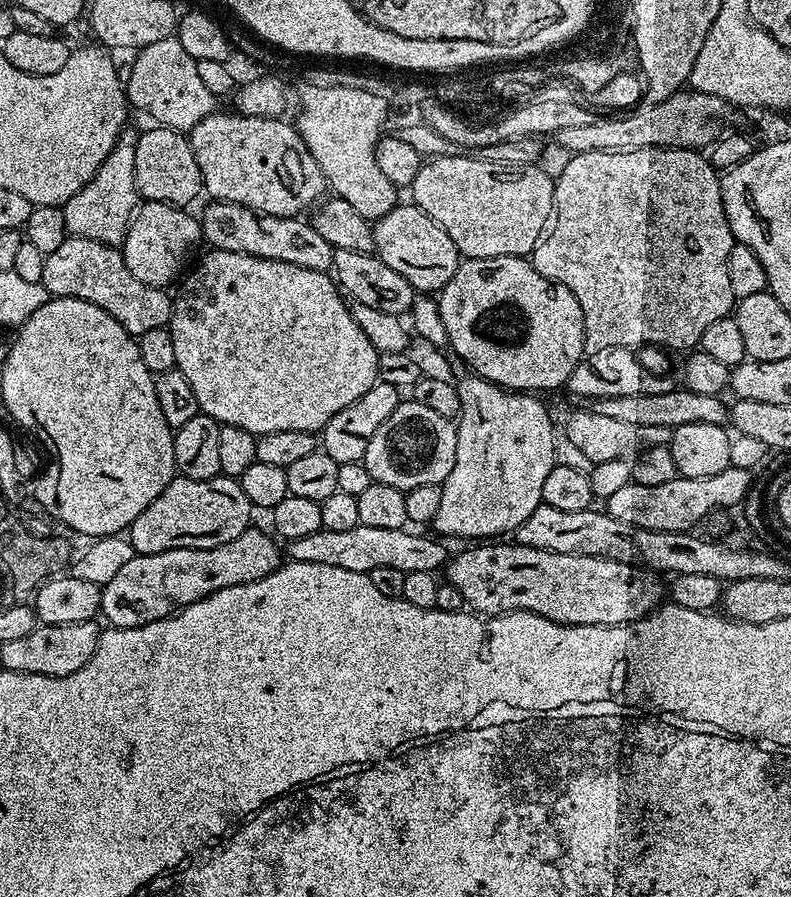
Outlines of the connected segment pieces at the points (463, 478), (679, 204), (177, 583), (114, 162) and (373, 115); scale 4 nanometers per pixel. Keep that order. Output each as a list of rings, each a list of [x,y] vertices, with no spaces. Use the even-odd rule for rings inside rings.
[[[467,374],[461,380],[455,381],[456,393],[460,399],[460,415],[455,417],[456,426],[456,448],[452,452],[452,468],[448,472],[448,477],[444,483],[440,485],[441,501],[438,502],[437,513],[431,520],[431,527],[436,527],[441,532],[439,535],[444,536],[469,536],[469,541],[476,542],[481,538],[500,538],[503,532],[508,534],[515,533],[518,526],[522,526],[522,522],[526,522],[526,518],[530,518],[530,514],[534,514],[534,510],[542,502],[542,482],[546,480],[546,474],[550,474],[550,470],[558,463],[556,456],[556,440],[552,437],[552,420],[548,417],[548,408],[540,400],[535,400],[535,395],[522,392],[519,390],[509,390],[501,388],[498,384],[492,384],[488,380],[475,374]]]
[[[639,148],[625,152],[581,152],[573,155],[572,160],[555,177],[556,198],[554,219],[546,235],[532,251],[531,262],[534,270],[555,284],[566,286],[570,294],[578,300],[581,322],[584,328],[584,351],[591,354],[606,350],[610,346],[639,349],[639,344],[665,344],[668,348],[692,350],[699,345],[702,334],[710,322],[718,322],[729,315],[734,308],[734,297],[730,290],[730,277],[726,271],[726,258],[730,258],[733,246],[732,231],[722,206],[722,190],[717,169],[708,162],[707,155],[695,148]]]
[[[250,526],[242,534],[238,534],[238,538],[234,538],[234,542],[226,542],[222,546],[214,546],[213,548],[175,548],[174,550],[166,550],[165,552],[159,552],[158,554],[146,554],[145,556],[138,556],[133,554],[130,559],[123,561],[111,573],[112,576],[108,580],[108,585],[105,583],[100,590],[100,612],[102,616],[108,619],[107,623],[114,628],[137,628],[143,624],[149,624],[155,620],[164,620],[167,616],[175,616],[180,609],[190,606],[194,602],[198,602],[202,598],[206,598],[210,594],[214,594],[218,590],[222,590],[226,586],[238,586],[239,584],[245,584],[246,582],[254,582],[258,578],[266,578],[270,574],[274,574],[282,567],[282,559],[280,560],[280,552],[282,556],[282,548],[279,543],[271,535],[267,536],[264,532],[259,532],[256,526]]]
[[[131,126],[125,127],[117,137],[116,144],[104,156],[104,161],[98,166],[94,175],[62,205],[68,235],[90,238],[94,242],[113,246],[123,243],[128,221],[132,219],[132,213],[138,207],[138,193],[134,178],[134,150],[137,135],[137,129],[134,130]]]
[[[306,88],[299,89],[298,96],[300,109],[296,112],[296,120],[294,119],[296,133],[300,135],[300,141],[322,180],[324,176],[325,182],[332,187],[331,191],[350,202],[350,206],[354,206],[354,210],[358,210],[358,214],[362,214],[369,222],[374,222],[379,216],[386,215],[391,208],[396,207],[398,189],[390,182],[390,178],[386,178],[386,174],[378,170],[376,161],[376,143],[382,135],[380,127],[388,116],[390,105],[377,95],[370,94],[369,90],[348,92],[348,88]]]

